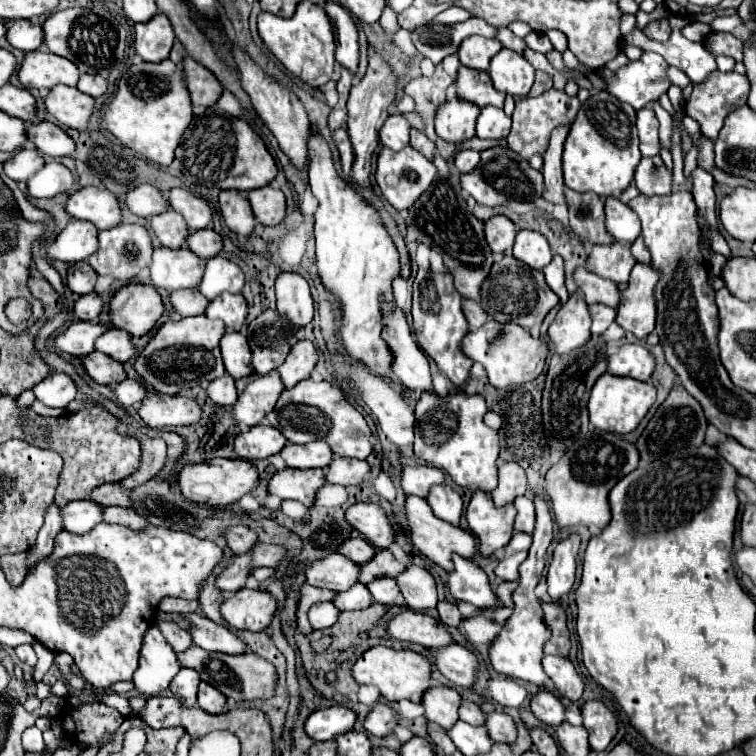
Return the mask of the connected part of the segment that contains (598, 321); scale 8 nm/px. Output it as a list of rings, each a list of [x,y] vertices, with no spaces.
[[[590,304],[588,310],[590,310],[590,316],[592,316],[592,334],[594,336],[602,334],[616,318],[616,310],[606,306],[606,304]]]

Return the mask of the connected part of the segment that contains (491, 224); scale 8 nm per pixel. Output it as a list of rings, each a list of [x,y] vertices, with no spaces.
[[[492,216],[490,220],[484,222],[484,234],[494,254],[506,254],[512,250],[516,228],[512,220],[508,220],[506,216]]]

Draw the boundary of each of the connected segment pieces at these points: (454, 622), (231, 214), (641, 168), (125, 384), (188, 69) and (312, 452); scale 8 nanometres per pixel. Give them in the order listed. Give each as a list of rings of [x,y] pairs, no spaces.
[[[438,602],[436,608],[438,608],[438,614],[440,614],[440,620],[446,626],[458,626],[460,624],[462,616],[460,616],[456,604],[452,604],[452,602]]]
[[[222,190],[218,206],[220,206],[226,226],[232,232],[236,232],[238,236],[244,236],[244,238],[248,238],[254,232],[256,222],[254,222],[252,208],[250,208],[248,200],[244,196],[240,196],[236,190]]]
[[[660,156],[642,158],[634,172],[634,182],[644,196],[668,196],[672,192],[672,172]]]
[[[122,380],[120,384],[116,384],[114,388],[112,388],[112,392],[114,392],[114,396],[116,396],[116,402],[120,404],[120,406],[132,406],[132,404],[136,404],[136,402],[140,402],[142,398],[144,398],[144,394],[146,394],[146,390],[144,390],[144,386],[138,382],[138,380]]]
[[[192,58],[182,60],[182,70],[184,70],[184,84],[190,92],[192,104],[194,106],[212,106],[216,104],[222,86],[216,80],[216,76],[204,68],[202,64],[194,62]]]
[[[322,440],[302,444],[302,446],[288,442],[282,448],[280,456],[284,458],[286,466],[290,466],[290,468],[324,468],[334,458],[330,446]]]

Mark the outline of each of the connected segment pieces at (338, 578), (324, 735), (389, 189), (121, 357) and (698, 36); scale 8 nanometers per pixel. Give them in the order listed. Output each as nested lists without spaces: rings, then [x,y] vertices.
[[[336,552],[310,562],[304,570],[306,580],[312,586],[326,588],[332,592],[342,592],[342,590],[350,588],[352,584],[356,584],[358,572],[360,572],[358,564],[354,564],[352,560],[348,560],[346,556],[336,554]]]
[[[330,706],[316,710],[304,722],[304,732],[312,740],[332,740],[336,734],[352,730],[356,714],[344,706]]]
[[[382,148],[382,152],[378,154],[378,166],[376,166],[376,182],[380,186],[380,192],[384,194],[384,198],[396,208],[396,210],[406,210],[410,208],[418,196],[422,192],[426,192],[426,188],[430,188],[430,184],[436,178],[436,166],[424,158],[420,152],[416,152],[414,148],[402,148],[400,152],[392,152],[388,148]]]
[[[110,328],[108,332],[104,332],[96,340],[96,350],[108,354],[110,358],[114,358],[118,362],[130,360],[134,356],[134,352],[136,352],[130,336],[126,332],[122,332],[122,330],[116,330],[116,328]]]
[[[690,22],[688,26],[682,28],[682,34],[690,40],[696,40],[696,42],[702,42],[702,36],[706,36],[708,32],[710,32],[710,26],[702,24],[702,22]]]

